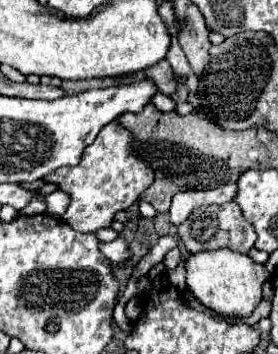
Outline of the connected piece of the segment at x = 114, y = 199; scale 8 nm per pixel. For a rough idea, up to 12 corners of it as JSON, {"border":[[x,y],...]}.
{"border":[[117,122],[45,182],[77,232],[111,226],[153,182]]}

